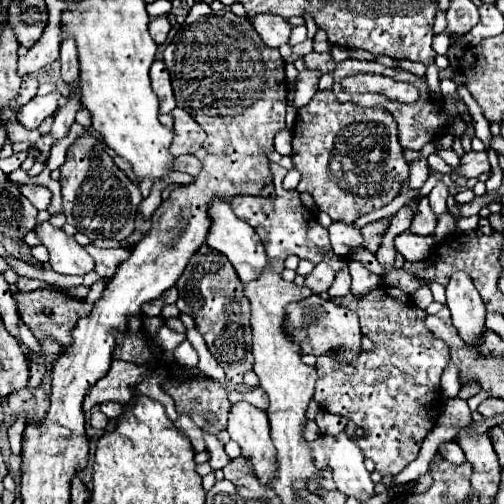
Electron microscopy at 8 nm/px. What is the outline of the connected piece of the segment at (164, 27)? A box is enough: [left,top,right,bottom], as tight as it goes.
[149,16,171,44]

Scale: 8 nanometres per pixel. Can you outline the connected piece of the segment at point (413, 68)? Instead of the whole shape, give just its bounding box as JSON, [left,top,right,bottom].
[396,60,426,77]

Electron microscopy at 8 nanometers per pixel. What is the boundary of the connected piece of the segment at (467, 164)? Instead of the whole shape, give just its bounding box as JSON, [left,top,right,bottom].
[457,152,489,178]

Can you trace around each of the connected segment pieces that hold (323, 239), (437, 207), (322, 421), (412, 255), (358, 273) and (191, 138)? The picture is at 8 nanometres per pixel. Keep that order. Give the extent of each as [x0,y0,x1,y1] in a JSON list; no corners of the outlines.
[[231,164,345,272],[429,180,449,216],[315,410,345,434],[395,232,435,262],[348,260,383,294],[170,108,205,156]]

